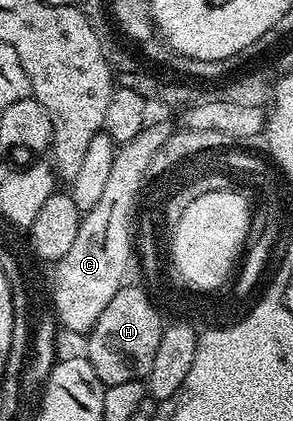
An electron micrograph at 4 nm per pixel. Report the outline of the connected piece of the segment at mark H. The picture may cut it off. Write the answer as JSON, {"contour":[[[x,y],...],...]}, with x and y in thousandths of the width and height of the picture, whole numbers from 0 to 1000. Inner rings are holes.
{"contour":[[[427,677],[403,686],[403,696],[389,696],[375,724],[348,734],[348,753],[334,753],[334,762],[294,796],[294,848],[307,867],[321,867],[321,886],[334,886],[352,910],[416,914],[416,905],[502,903],[526,836],[539,831],[539,810],[553,810],[567,774],[543,746],[549,741],[536,722],[488,679]]]}

